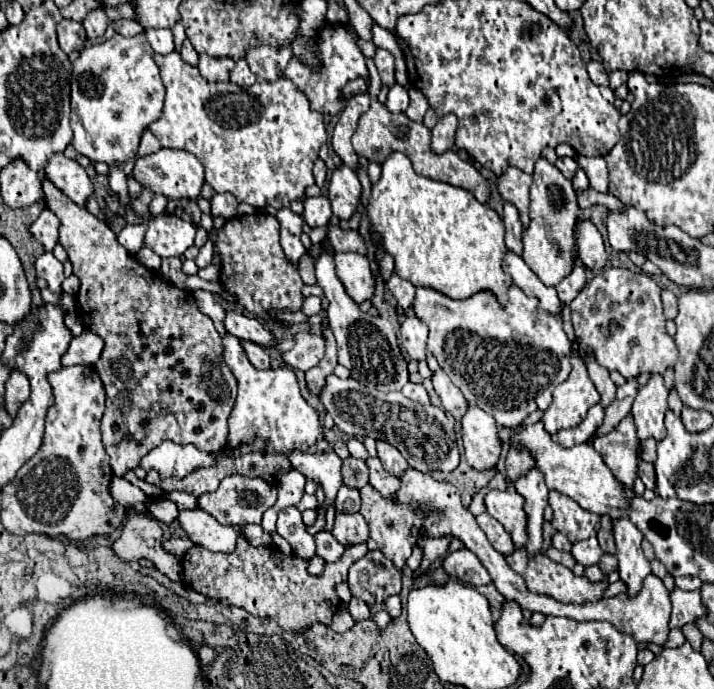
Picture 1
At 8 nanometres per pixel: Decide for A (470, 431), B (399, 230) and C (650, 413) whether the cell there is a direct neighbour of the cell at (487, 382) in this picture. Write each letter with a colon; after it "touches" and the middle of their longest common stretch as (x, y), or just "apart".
A: touches (486, 412)
B: touches (471, 296)
C: apart

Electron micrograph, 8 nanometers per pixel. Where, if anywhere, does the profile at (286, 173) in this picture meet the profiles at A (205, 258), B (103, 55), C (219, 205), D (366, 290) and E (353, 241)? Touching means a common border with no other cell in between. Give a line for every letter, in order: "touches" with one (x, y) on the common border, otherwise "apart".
A: apart
B: touches (164, 88)
C: touches (230, 194)
D: apart
E: apart

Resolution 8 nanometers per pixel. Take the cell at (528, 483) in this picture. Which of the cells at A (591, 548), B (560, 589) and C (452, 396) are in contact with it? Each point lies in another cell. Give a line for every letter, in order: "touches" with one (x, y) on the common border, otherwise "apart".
A: apart
B: touches (529, 552)
C: apart

